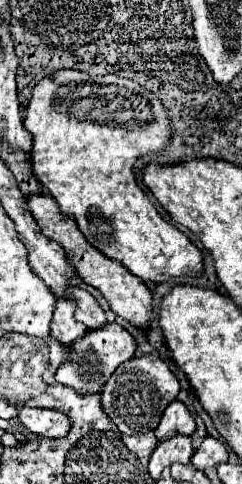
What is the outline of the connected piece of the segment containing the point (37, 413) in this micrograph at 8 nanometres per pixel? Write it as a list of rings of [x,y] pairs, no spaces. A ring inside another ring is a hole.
[[[22,406],[18,418],[30,432],[46,438],[62,438],[70,430],[70,418],[58,410]]]

